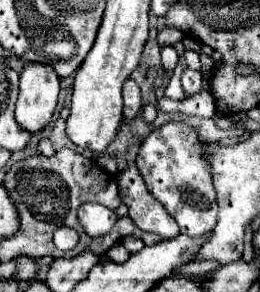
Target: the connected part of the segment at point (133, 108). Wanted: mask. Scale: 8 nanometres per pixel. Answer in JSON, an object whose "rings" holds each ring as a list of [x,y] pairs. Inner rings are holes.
{"rings":[[[127,80],[127,82],[123,84],[123,102],[125,102],[125,108],[123,108],[123,120],[131,122],[131,120],[143,110],[141,90],[139,90],[139,86],[137,86],[133,80]]]}

